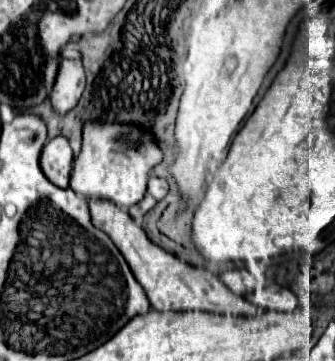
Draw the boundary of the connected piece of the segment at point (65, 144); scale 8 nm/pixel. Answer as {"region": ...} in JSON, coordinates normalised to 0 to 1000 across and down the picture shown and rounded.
{"region":[[[188,377],[140,388],[140,404],[128,410],[122,460],[128,482],[140,482],[140,493],[164,504],[164,515],[206,521],[206,493],[218,471],[218,416],[206,404],[206,388]]]}

